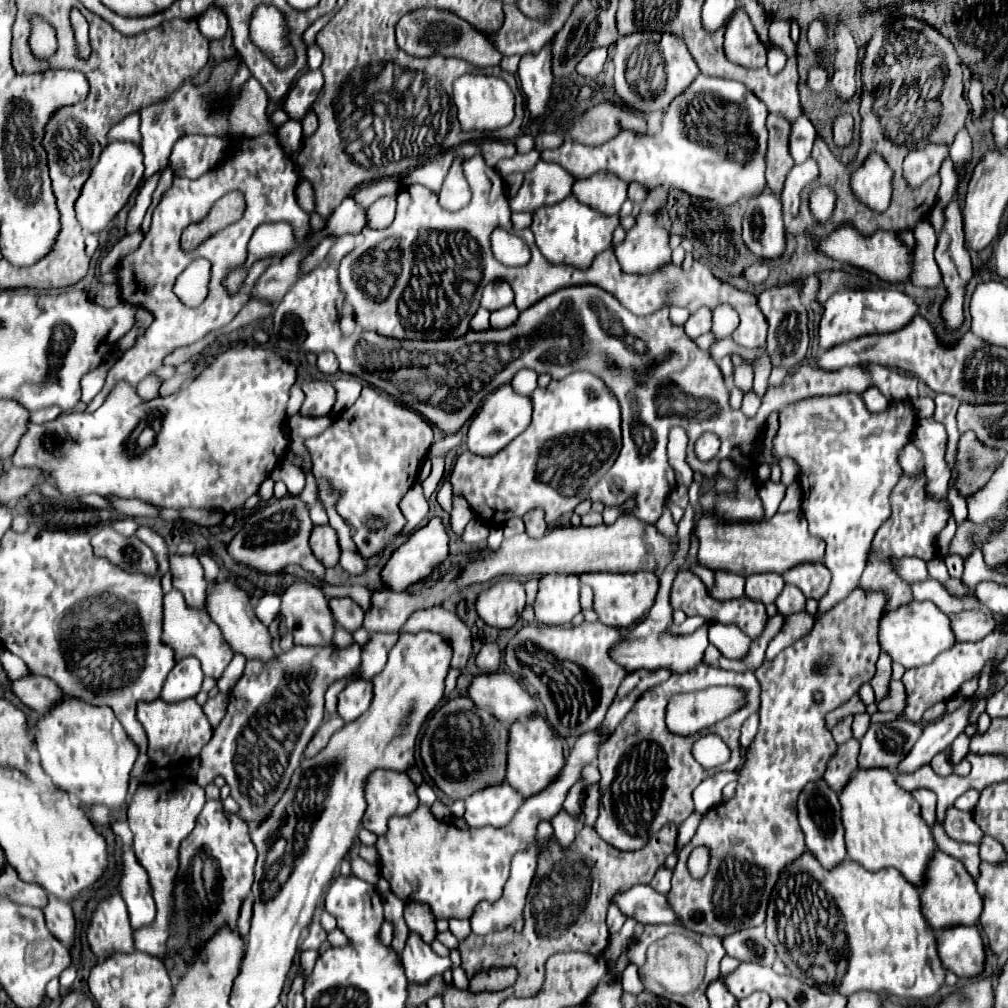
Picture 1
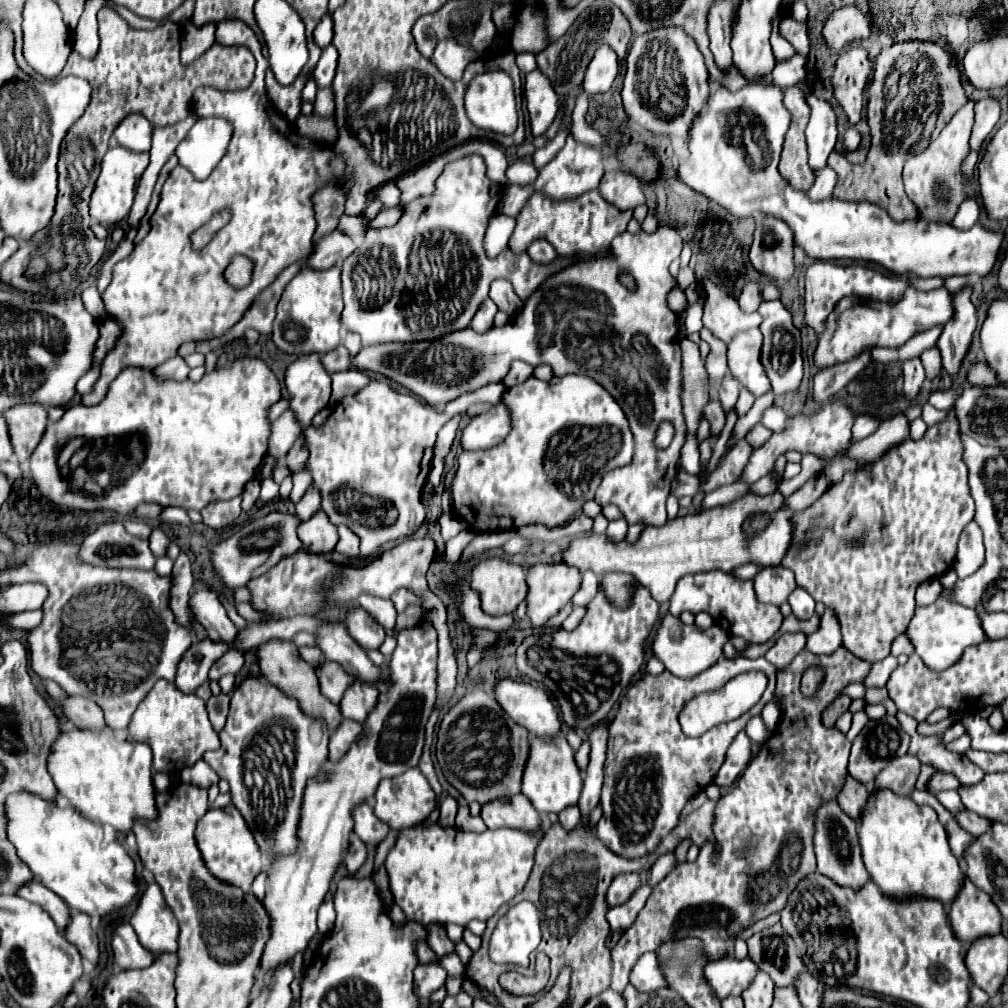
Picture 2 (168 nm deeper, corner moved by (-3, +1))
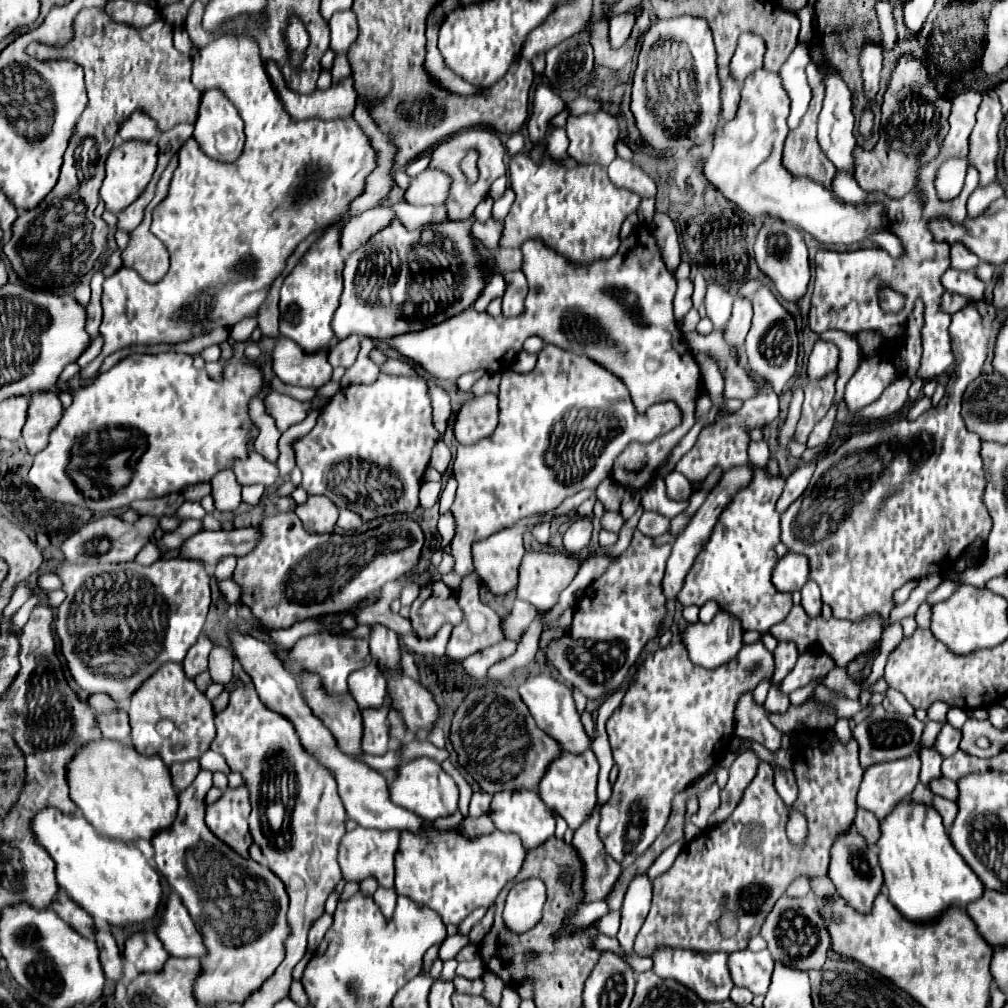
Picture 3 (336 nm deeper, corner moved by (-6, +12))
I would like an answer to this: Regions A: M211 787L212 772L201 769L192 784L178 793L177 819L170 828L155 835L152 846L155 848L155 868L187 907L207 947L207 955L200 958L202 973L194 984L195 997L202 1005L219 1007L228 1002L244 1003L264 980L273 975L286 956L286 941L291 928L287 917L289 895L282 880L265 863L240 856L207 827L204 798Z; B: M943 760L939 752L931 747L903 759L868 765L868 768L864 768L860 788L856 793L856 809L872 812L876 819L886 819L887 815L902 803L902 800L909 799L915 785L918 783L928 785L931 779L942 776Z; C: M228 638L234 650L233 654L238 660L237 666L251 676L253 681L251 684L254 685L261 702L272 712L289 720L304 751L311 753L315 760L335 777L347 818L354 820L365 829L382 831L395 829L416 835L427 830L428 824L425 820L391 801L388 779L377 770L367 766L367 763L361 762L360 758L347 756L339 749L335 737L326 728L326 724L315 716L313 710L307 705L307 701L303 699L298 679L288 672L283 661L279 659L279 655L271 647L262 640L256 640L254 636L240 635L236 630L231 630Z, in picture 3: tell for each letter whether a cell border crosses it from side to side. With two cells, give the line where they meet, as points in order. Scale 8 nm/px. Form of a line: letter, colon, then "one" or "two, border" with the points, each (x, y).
A: one
B: two, border (918, 752), (917, 754), (920, 759), (918, 779), (920, 782)
C: one

